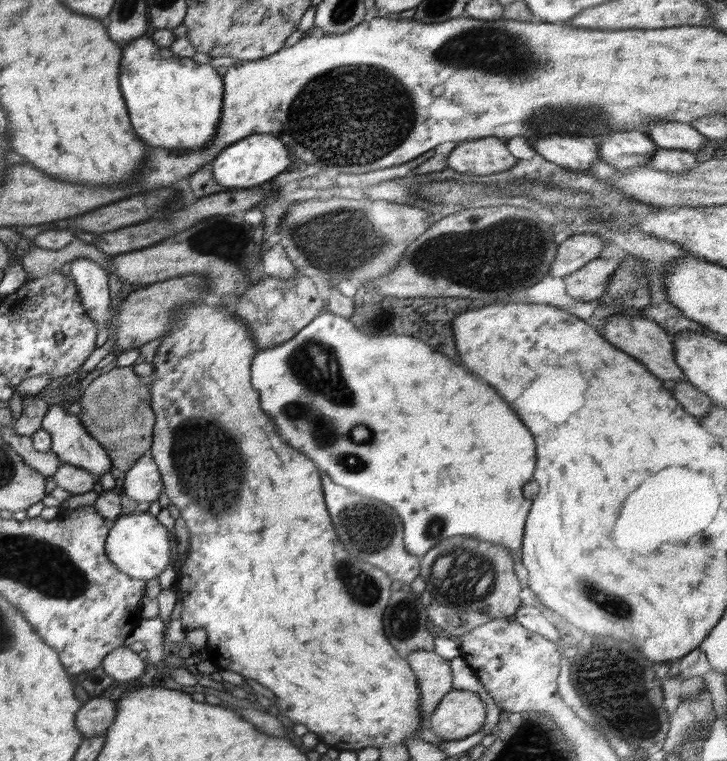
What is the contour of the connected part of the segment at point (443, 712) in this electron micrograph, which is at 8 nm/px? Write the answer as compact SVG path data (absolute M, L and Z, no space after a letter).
M452 689L430 717L430 730L444 741L460 740L478 732L490 710L478 694Z

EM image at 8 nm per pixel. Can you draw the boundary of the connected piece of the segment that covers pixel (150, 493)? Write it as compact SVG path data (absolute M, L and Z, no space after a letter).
M146 452L124 474L123 492L138 503L154 503L163 491L163 482L150 452Z

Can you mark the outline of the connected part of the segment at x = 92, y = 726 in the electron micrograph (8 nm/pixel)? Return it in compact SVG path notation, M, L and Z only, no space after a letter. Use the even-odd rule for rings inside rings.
M94 697L86 702L86 710L78 714L78 722L82 722L84 740L86 737L104 735L117 718L118 702L105 697Z

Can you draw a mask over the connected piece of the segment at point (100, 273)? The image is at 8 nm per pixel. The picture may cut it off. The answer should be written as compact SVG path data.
M78 257L71 262L70 275L77 283L84 310L98 328L96 347L99 348L108 339L106 321L110 317L110 293L108 274L100 265L86 257Z

